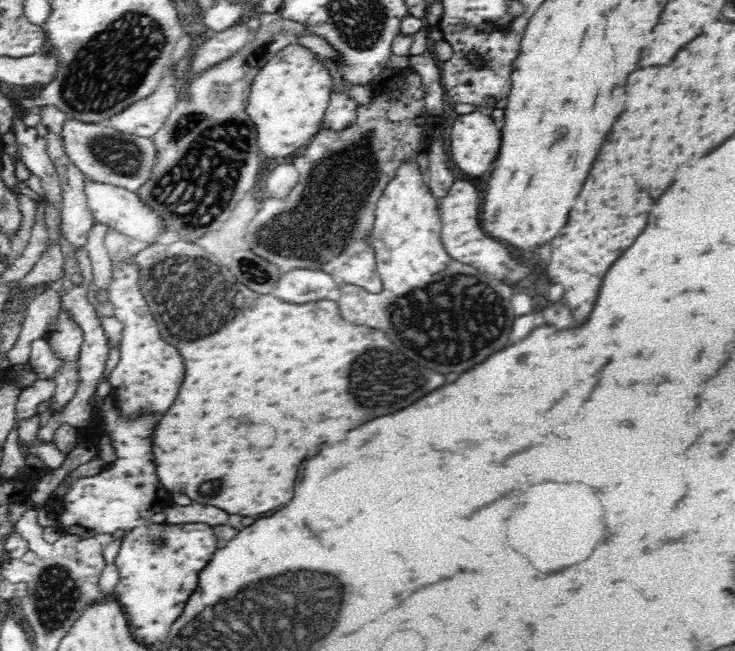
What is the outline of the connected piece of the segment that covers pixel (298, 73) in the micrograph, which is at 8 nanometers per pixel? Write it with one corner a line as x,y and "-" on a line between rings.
301,42
285,46
256,75
247,111
258,126
258,144
264,157
298,155
314,135
326,128
325,116
333,94
330,68
309,45

